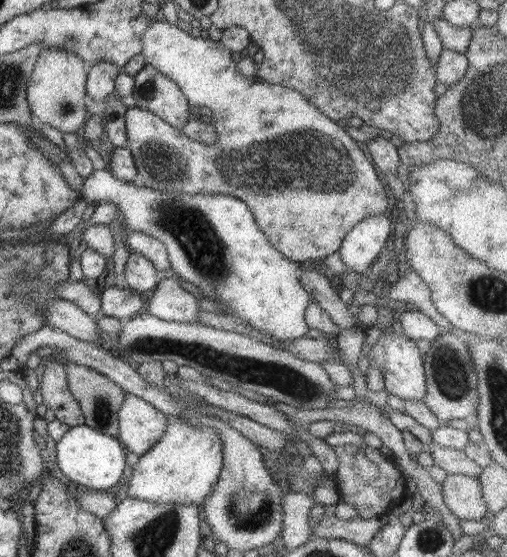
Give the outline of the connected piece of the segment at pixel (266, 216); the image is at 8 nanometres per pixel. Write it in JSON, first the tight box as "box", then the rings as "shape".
{"box":[124,21,387,263],"shape":[[[152,21],[147,27],[147,31],[143,31],[141,35],[141,51],[144,56],[145,65],[152,65],[157,71],[167,78],[171,79],[181,91],[187,104],[190,106],[209,108],[209,124],[213,126],[213,132],[217,134],[217,141],[213,145],[203,145],[197,141],[187,138],[180,129],[173,128],[161,119],[158,119],[153,113],[138,109],[137,107],[128,108],[124,114],[127,142],[125,147],[135,162],[137,168],[136,183],[140,186],[149,186],[158,192],[167,192],[172,196],[178,195],[226,195],[244,202],[251,214],[259,230],[266,236],[269,244],[279,251],[286,259],[294,263],[300,263],[303,260],[323,259],[327,254],[331,254],[341,247],[341,241],[345,237],[345,233],[351,231],[351,227],[357,224],[357,221],[365,219],[371,215],[382,214],[387,206],[387,196],[385,196],[384,188],[375,174],[373,166],[365,158],[365,154],[359,149],[358,142],[354,141],[337,122],[327,118],[325,114],[321,114],[318,108],[313,106],[301,93],[294,91],[292,88],[285,88],[278,84],[271,84],[260,81],[256,78],[256,74],[251,76],[243,76],[235,62],[231,60],[231,52],[227,48],[222,47],[220,41],[213,41],[206,38],[205,35],[192,37],[187,32],[179,29],[177,26],[167,23],[166,21]]]}

